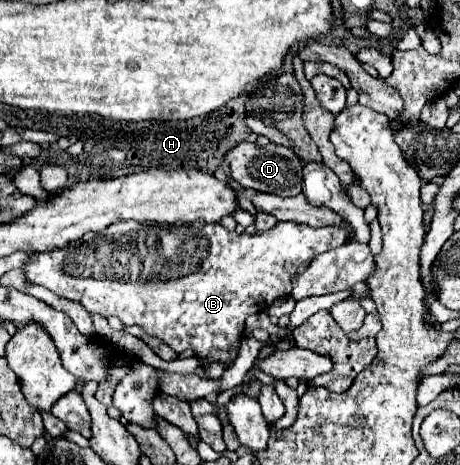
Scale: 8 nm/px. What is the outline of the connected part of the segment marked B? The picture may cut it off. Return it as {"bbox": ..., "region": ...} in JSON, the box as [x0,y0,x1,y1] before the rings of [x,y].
{"bbox":[24,222,348,368],"region":[[[116,222],[112,226],[108,226],[106,230],[98,232],[98,234],[86,234],[82,240],[76,240],[72,244],[68,244],[64,250],[56,250],[52,254],[30,254],[28,260],[24,262],[24,276],[28,280],[28,284],[34,284],[34,286],[44,286],[48,290],[52,290],[54,294],[58,294],[60,298],[66,298],[66,300],[74,300],[74,302],[80,302],[90,314],[100,314],[104,318],[110,318],[110,316],[118,316],[126,326],[140,326],[148,336],[154,336],[162,342],[166,342],[168,346],[172,346],[178,354],[184,352],[184,350],[192,350],[196,356],[202,356],[202,358],[208,358],[210,362],[224,362],[226,368],[230,368],[236,360],[236,354],[238,354],[238,346],[240,346],[240,338],[244,334],[244,320],[250,316],[250,314],[258,314],[258,312],[264,312],[274,300],[282,298],[282,296],[288,296],[290,290],[292,290],[292,284],[290,284],[290,276],[296,274],[296,270],[302,270],[314,256],[318,256],[320,252],[326,252],[330,248],[338,248],[342,246],[346,240],[348,240],[348,230],[344,228],[338,228],[338,226],[322,226],[322,228],[312,228],[308,224],[296,224],[296,222],[278,222],[272,230],[266,230],[266,232],[256,232],[256,234],[236,234],[236,232],[230,232],[226,228],[222,228],[220,224],[212,222],[212,224],[204,224],[204,226],[196,226],[192,228],[190,232],[190,240],[186,242],[180,242],[176,246],[176,254],[172,258],[164,258],[162,252],[160,252],[160,236],[166,236],[168,230],[174,230],[170,226],[156,226],[156,224],[136,224],[136,222]]]}

